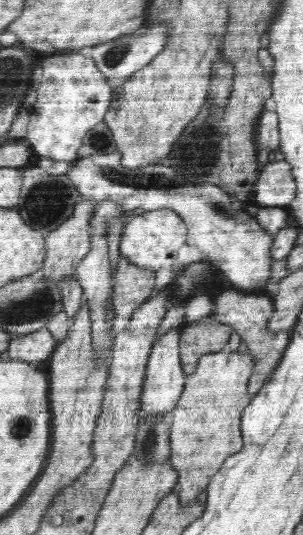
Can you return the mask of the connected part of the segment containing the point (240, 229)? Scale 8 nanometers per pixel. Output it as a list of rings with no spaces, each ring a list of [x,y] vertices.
[[[102,151],[96,155],[79,158],[70,165],[66,175],[72,180],[82,199],[97,202],[104,200],[120,202],[125,213],[130,213],[136,207],[141,207],[147,212],[164,209],[164,207],[172,208],[172,211],[175,211],[187,225],[187,244],[196,245],[206,255],[206,261],[210,259],[214,265],[216,261],[222,261],[216,267],[224,271],[228,281],[234,285],[234,289],[262,289],[266,283],[270,283],[272,264],[275,261],[271,258],[274,235],[266,233],[255,217],[244,213],[240,207],[240,201],[231,199],[230,191],[225,187],[212,183],[190,183],[187,179],[183,179],[177,171],[173,171],[171,167],[164,164],[152,164],[143,169],[128,170],[122,166],[121,153],[117,151],[112,151],[110,154]]]

